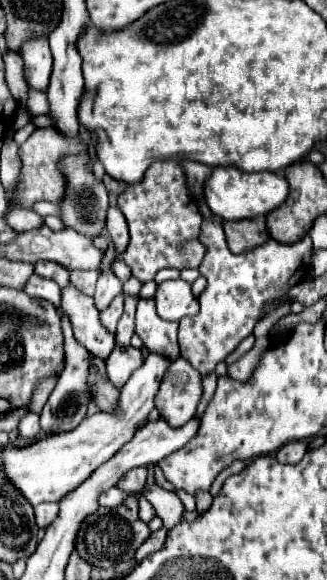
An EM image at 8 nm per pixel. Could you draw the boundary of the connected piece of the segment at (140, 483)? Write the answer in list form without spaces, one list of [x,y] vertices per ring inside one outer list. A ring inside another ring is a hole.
[[[135,467],[125,477],[119,481],[119,489],[129,489],[129,491],[139,491],[147,483],[147,467]]]

